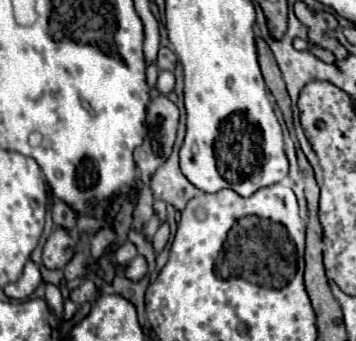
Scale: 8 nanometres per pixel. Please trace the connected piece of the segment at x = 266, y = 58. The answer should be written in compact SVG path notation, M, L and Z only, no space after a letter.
M258 38L256 42L258 42L258 60L260 60L260 68L262 68L266 86L268 86L268 90L272 92L272 96L276 98L276 104L278 104L280 110L282 110L288 130L294 130L292 110L290 110L290 96L288 96L286 84L284 84L284 80L282 80L282 74L280 74L280 70L278 70L278 64L276 64L274 56L270 54L270 48L266 46L266 42L262 42L262 38Z

